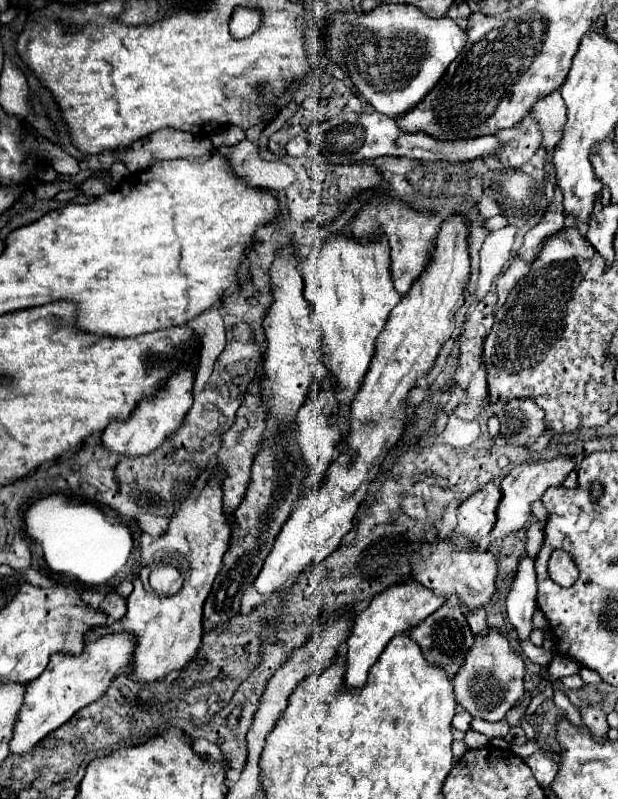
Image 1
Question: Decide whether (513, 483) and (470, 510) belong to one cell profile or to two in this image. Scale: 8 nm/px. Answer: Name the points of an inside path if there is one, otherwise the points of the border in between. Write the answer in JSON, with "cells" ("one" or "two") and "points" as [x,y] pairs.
{"cells":"two","points":[[490,535],[491,531],[493,530],[494,524],[497,520],[497,509],[498,504],[501,500],[501,492],[498,488],[498,484]]}

